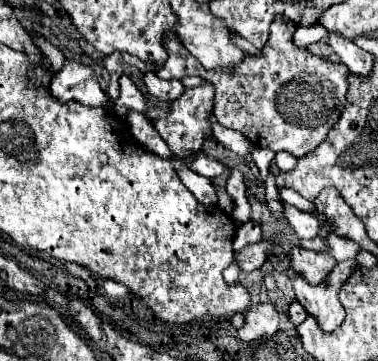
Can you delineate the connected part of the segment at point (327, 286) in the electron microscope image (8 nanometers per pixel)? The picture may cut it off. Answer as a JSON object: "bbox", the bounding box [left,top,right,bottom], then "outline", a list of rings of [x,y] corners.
{"bbox":[292,260,356,332],"outline":[[[354,260],[340,262],[330,272],[330,276],[318,286],[306,282],[302,274],[294,274],[292,286],[296,300],[306,308],[308,314],[318,318],[320,328],[324,332],[334,332],[342,324],[344,310],[342,304],[338,302],[338,290],[342,288],[342,282],[346,282],[346,278],[352,274],[354,268],[356,268]]]}

